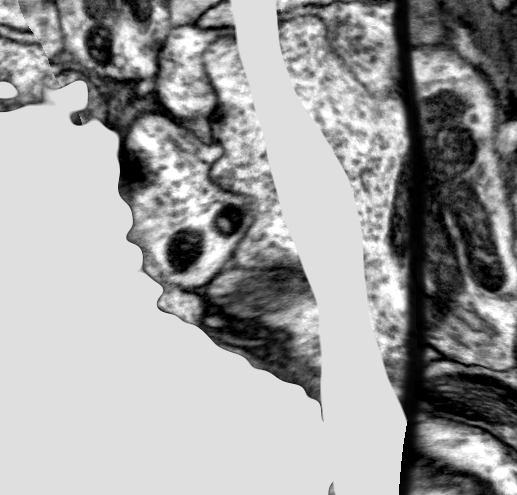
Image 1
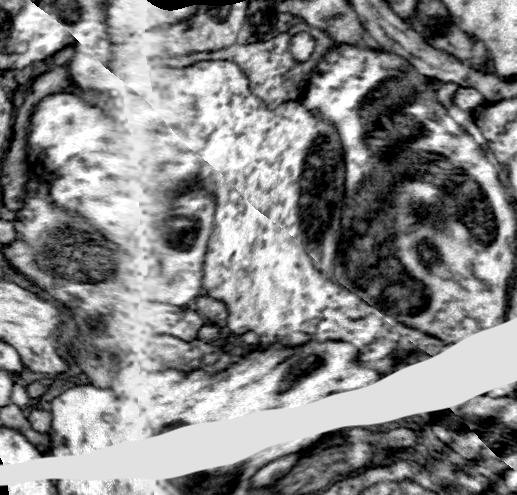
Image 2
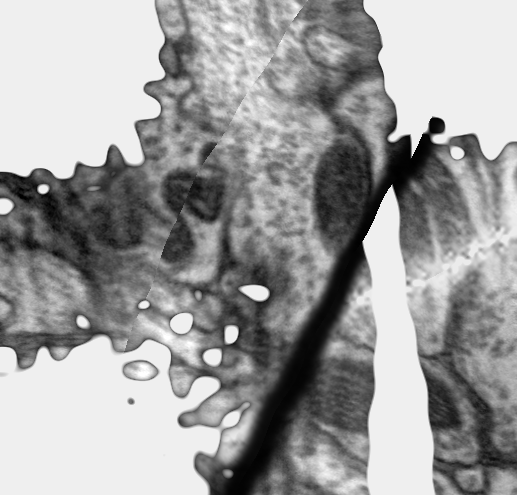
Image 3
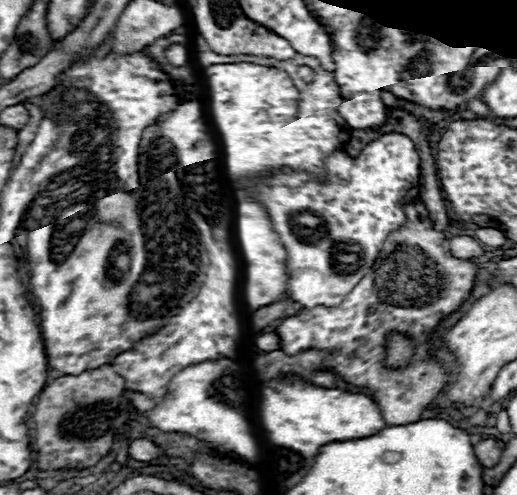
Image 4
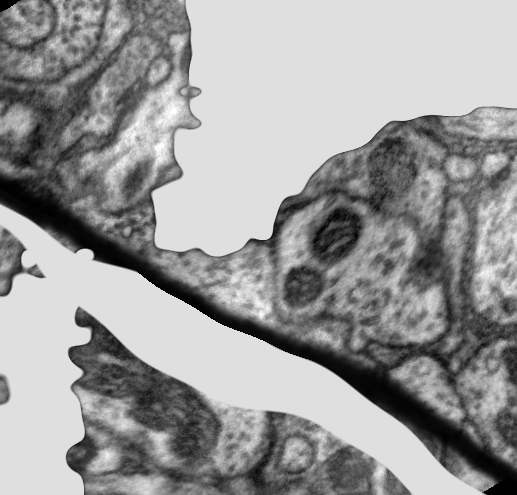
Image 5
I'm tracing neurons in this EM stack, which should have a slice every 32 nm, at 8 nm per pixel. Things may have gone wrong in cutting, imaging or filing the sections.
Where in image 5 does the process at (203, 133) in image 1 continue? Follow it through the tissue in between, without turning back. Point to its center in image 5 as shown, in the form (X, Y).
(387, 355)

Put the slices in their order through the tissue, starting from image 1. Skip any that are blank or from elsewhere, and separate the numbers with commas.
1, 3, 5, 2, 4

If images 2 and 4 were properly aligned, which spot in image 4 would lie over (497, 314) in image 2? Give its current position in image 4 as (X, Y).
(52, 340)

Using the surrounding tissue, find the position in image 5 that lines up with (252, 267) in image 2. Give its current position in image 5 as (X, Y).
(213, 270)

